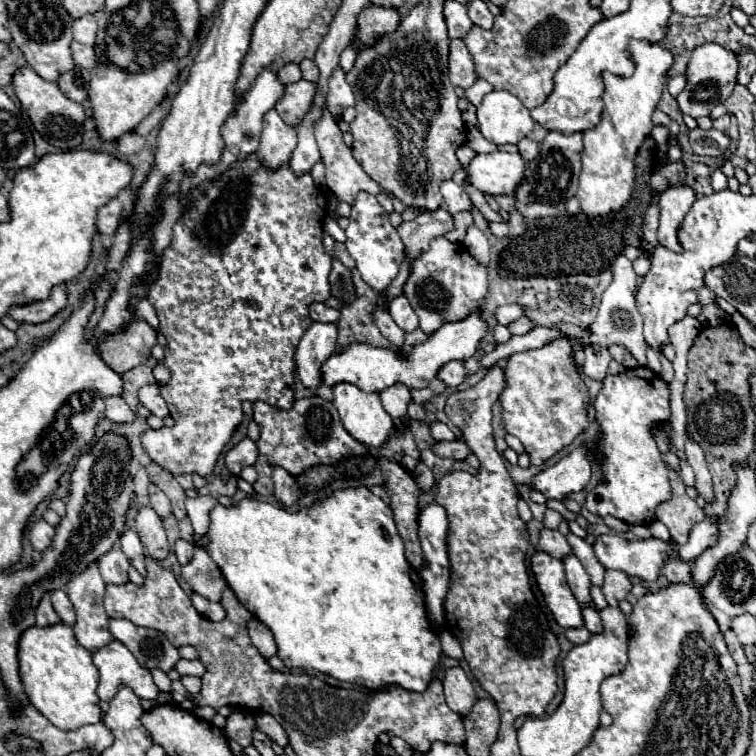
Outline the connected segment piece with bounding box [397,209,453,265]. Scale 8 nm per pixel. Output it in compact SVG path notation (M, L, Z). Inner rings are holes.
M445 209L431 211L431 213L419 213L413 221L403 221L397 227L397 233L401 239L405 239L405 253L409 257L409 263L429 249L429 241L437 235L443 235L453 229L451 215Z

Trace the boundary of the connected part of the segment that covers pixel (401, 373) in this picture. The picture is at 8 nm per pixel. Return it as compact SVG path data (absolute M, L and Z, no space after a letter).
M473 311L467 319L457 323L443 323L425 341L411 347L411 351L383 349L369 343L351 343L341 353L333 353L321 365L321 383L333 387L337 383L353 383L363 391L383 391L393 383L403 383L409 389L423 389L437 375L439 367L449 361L465 361L475 355L483 335L487 333L487 323L481 319L479 311Z

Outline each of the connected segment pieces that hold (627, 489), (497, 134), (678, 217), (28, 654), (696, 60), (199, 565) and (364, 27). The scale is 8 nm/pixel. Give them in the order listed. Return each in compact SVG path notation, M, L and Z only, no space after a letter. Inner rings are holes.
M635 367L627 369L619 375L607 375L603 379L603 387L593 403L595 407L595 419L601 429L599 449L603 453L601 463L601 481L595 489L591 489L585 497L585 507L595 515L613 515L625 523L639 523L647 525L655 517L655 507L671 497L671 487L667 479L667 463L663 455L657 449L657 443L649 429L661 421L669 419L669 387L663 383L653 371L647 367Z
M491 91L477 107L477 127L495 145L519 143L533 131L529 109L509 91Z
M671 185L659 195L659 207L661 207L661 217L659 217L659 229L657 229L657 239L661 245L665 245L671 251L681 251L679 241L677 241L677 229L685 215L689 213L693 201L695 201L695 191L689 185Z
M65 623L49 627L29 627L19 639L19 675L31 705L63 731L79 729L87 723L101 721L99 697L95 693L99 671L91 661L91 651L81 647L73 629Z
M707 43L707 45L701 45L701 47L693 49L693 55L691 55L687 71L685 71L687 85L677 97L679 109L683 113L691 115L693 119L709 117L711 109L717 103L723 103L731 95L731 91L735 87L735 81L737 81L737 67L739 67L737 53L729 53L727 49L723 49L717 43Z
M197 547L195 557L181 567L181 575L195 593L207 597L209 601L219 601L223 587L227 587L227 581L223 579L219 567L201 547Z
M369 3L357 15L357 31L353 41L359 45L359 49L375 47L385 35L395 33L399 29L399 21L401 15L397 9Z

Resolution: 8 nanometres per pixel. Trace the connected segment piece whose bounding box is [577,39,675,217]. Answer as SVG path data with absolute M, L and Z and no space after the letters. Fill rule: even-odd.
M633 39L627 47L631 61L635 63L635 73L631 77L619 77L613 75L609 71L601 73L605 91L603 91L603 115L599 125L595 125L593 129L583 131L583 143L585 149L581 151L581 161L583 161L583 169L581 169L581 179L579 179L579 189L577 189L577 197L581 201L581 211L597 217L597 215L607 215L611 211L619 211L629 199L631 199L631 189L633 189L633 181L635 181L635 153L639 149L639 145L643 143L643 139L651 133L653 123L651 123L651 115L657 109L657 103L661 99L663 87L669 81L669 69L673 67L675 61L675 53L671 49L667 49L663 43L651 43L645 39Z

